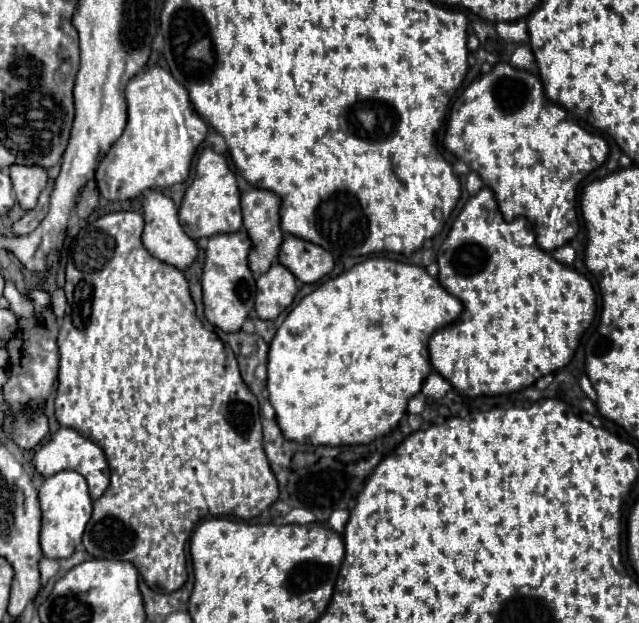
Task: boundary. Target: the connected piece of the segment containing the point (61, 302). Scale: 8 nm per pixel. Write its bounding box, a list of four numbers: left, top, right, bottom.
[52,288,67,321]

